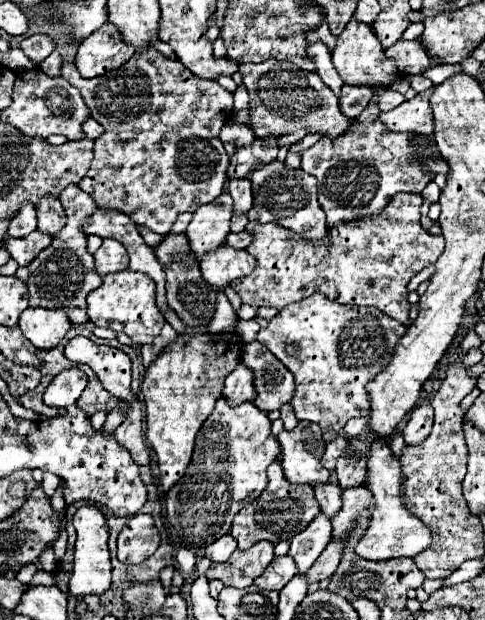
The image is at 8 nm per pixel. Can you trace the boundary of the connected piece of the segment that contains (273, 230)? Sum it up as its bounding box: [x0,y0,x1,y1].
[230,192,442,324]

